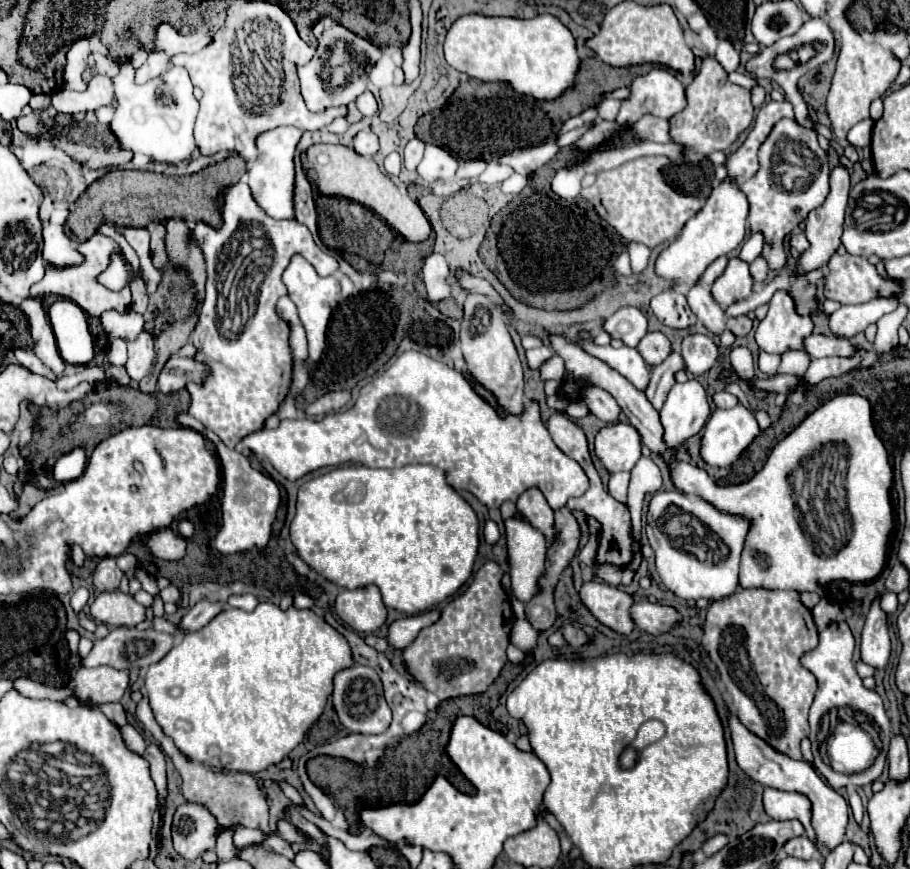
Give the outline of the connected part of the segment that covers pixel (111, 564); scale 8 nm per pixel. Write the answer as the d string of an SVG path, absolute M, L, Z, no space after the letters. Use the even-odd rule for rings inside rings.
M102 558L92 574L94 578L94 586L96 590L100 592L106 592L106 590L118 590L118 584L122 580L124 572L116 566L114 558Z

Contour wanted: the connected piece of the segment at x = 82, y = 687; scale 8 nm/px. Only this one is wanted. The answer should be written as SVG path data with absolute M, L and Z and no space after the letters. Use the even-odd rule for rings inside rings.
M112 666L80 668L74 676L76 692L82 700L92 700L96 704L118 702L130 686L126 670L116 670Z

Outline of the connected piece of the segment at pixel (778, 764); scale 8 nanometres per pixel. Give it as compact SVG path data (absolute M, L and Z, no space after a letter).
M728 712L728 726L730 726L730 732L732 732L732 744L734 744L738 766L750 778L760 782L762 786L806 794L810 798L810 802L812 802L812 826L816 830L816 840L822 842L828 850L832 850L836 844L840 844L844 840L844 830L846 830L846 824L848 824L848 804L838 792L834 792L818 776L814 766L804 762L804 760L794 760L788 754L772 748L760 736L752 734L732 712Z

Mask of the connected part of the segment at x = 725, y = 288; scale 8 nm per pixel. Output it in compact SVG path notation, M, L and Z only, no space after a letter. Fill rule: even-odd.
M736 256L728 260L724 274L712 284L712 296L718 300L718 304L722 304L722 308L726 308L742 298L748 298L752 284L754 278L750 274L750 264Z

